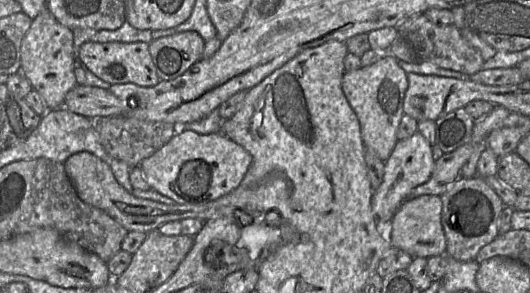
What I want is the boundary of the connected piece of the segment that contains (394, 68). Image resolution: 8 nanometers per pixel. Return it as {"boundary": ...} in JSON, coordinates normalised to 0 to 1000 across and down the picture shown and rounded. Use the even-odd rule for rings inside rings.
{"boundary":[[[736,184],[719,195],[698,225],[651,246],[643,294],[675,403],[687,498],[726,553],[751,485],[747,454],[762,392],[760,345],[770,300],[768,249],[755,229],[751,201]]]}

